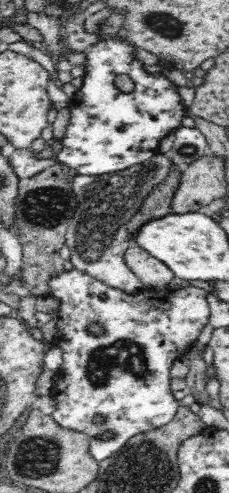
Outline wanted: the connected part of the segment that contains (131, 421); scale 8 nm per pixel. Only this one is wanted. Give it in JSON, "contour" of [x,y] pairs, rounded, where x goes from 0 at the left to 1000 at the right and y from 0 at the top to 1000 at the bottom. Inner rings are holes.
{"contour":[[[323,544],[306,552],[275,548],[245,560],[231,560],[210,572],[210,596],[249,602],[262,611],[262,619],[240,635],[249,677],[236,696],[271,710],[275,740],[240,755],[236,793],[218,797],[249,815],[249,830],[240,830],[240,836],[223,844],[249,862],[271,866],[271,870],[336,872],[380,880],[393,888],[389,915],[397,923],[428,937],[445,937],[467,927],[485,927],[502,915],[520,915],[559,897],[563,888],[581,888],[585,882],[620,880],[651,872],[686,872],[690,866],[738,858],[764,848],[773,834],[786,830],[786,817],[755,803],[755,791],[742,785],[751,771],[742,753],[764,732],[812,724],[817,716],[834,712],[834,704],[860,696],[869,677],[886,671],[895,659],[917,655],[917,623],[913,613],[904,613],[904,598],[917,598],[917,592],[904,592],[886,584],[812,578],[773,570],[751,578],[712,582],[624,582],[624,588],[598,590],[590,596],[555,596],[520,586],[467,582],[441,568],[415,566],[410,560],[380,556],[380,552],[354,552],[341,544]],[[397,659],[432,659],[441,675],[406,675]],[[419,842],[459,844],[467,850],[463,860],[406,860],[406,848]]]}

